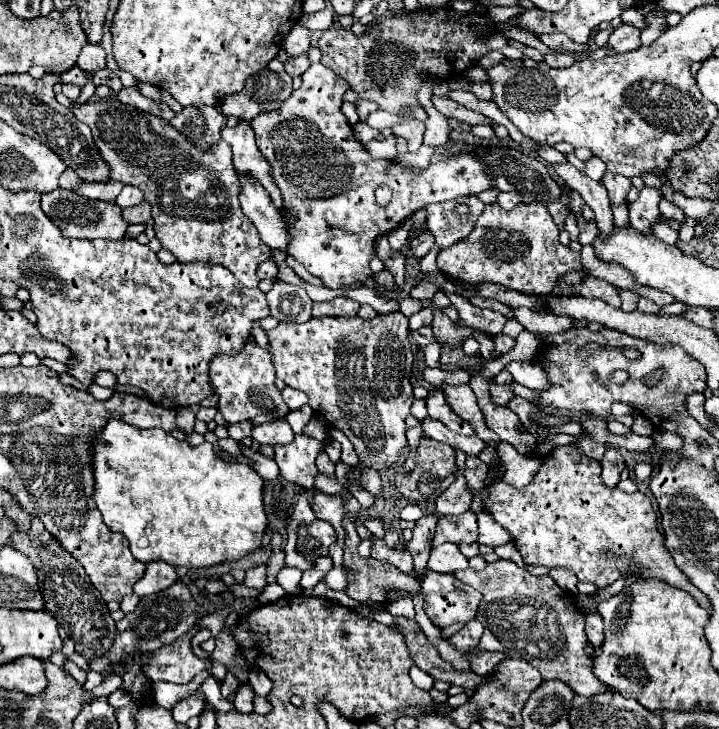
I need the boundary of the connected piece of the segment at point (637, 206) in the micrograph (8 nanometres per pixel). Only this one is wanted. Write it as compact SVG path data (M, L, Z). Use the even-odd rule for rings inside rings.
M642 186L638 192L638 198L628 204L630 210L630 224L644 232L650 234L650 226L658 222L658 202L660 202L660 192L654 186Z

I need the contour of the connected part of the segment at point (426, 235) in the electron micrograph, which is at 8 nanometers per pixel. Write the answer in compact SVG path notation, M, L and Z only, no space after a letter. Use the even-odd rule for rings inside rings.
M422 232L418 238L414 238L414 240L410 242L410 248L412 248L412 256L414 256L414 258L426 256L432 246L434 246L434 236L432 236L432 232Z

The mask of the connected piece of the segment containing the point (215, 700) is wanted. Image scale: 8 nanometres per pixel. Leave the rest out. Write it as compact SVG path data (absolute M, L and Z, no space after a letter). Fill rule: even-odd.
M210 676L201 685L201 690L204 692L206 700L219 712L232 710L234 708L233 703L223 698L219 689L221 687L220 683L214 680L214 677Z

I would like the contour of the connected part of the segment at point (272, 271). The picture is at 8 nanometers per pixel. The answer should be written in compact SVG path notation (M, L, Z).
M266 260L258 266L258 278L274 278L278 274L278 266L274 260Z

